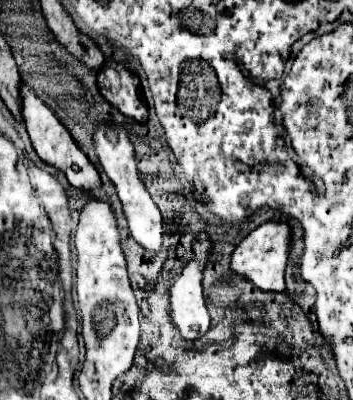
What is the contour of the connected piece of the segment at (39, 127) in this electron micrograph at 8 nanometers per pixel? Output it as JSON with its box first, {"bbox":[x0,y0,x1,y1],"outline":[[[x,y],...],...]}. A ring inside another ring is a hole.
{"bbox":[19,84,101,190],"outline":[[[19,84],[19,94],[21,94],[21,116],[23,116],[23,122],[27,126],[27,132],[29,132],[29,138],[31,138],[31,144],[37,152],[37,156],[59,168],[61,172],[65,172],[67,180],[71,186],[75,188],[83,188],[83,190],[93,190],[97,186],[101,186],[101,180],[99,180],[99,172],[97,168],[89,162],[87,154],[81,152],[81,148],[75,144],[75,140],[71,138],[69,130],[63,126],[63,122],[53,114],[53,110],[41,100],[37,98],[35,92],[31,92],[31,88],[27,88],[27,84]]]}

